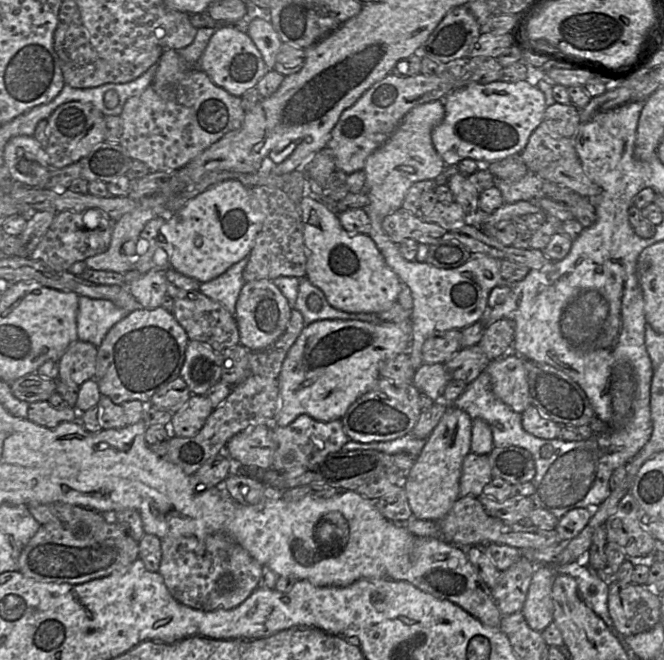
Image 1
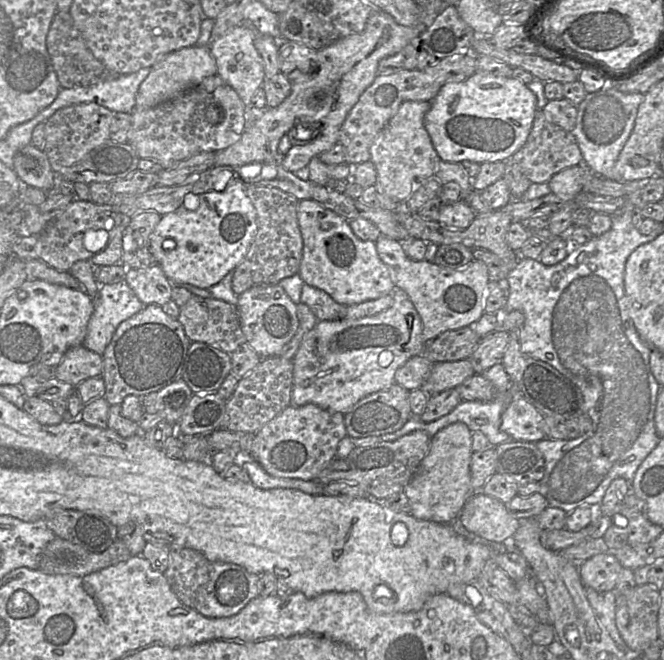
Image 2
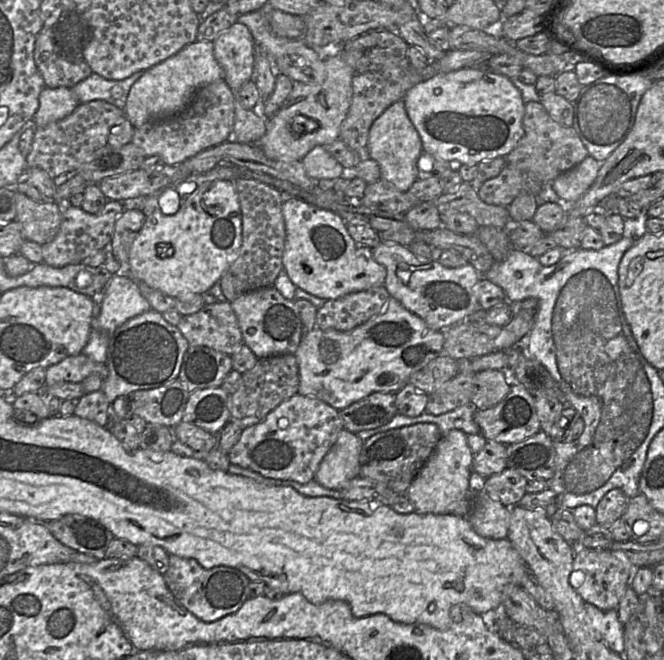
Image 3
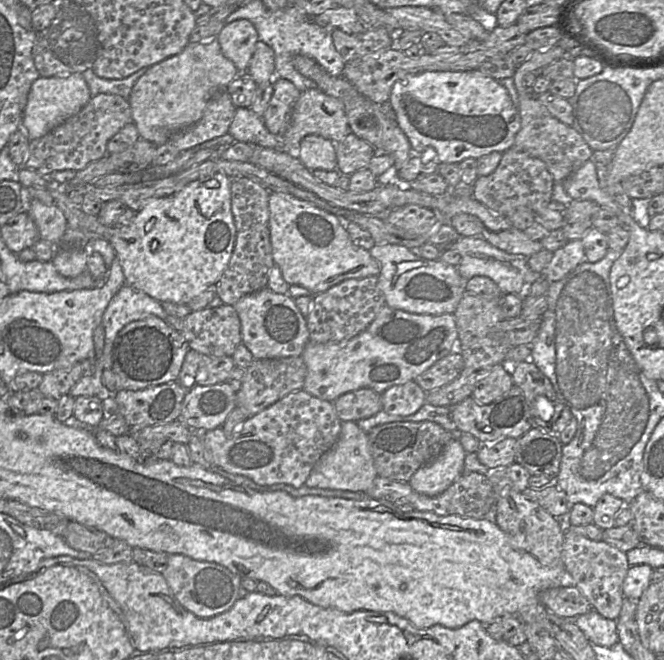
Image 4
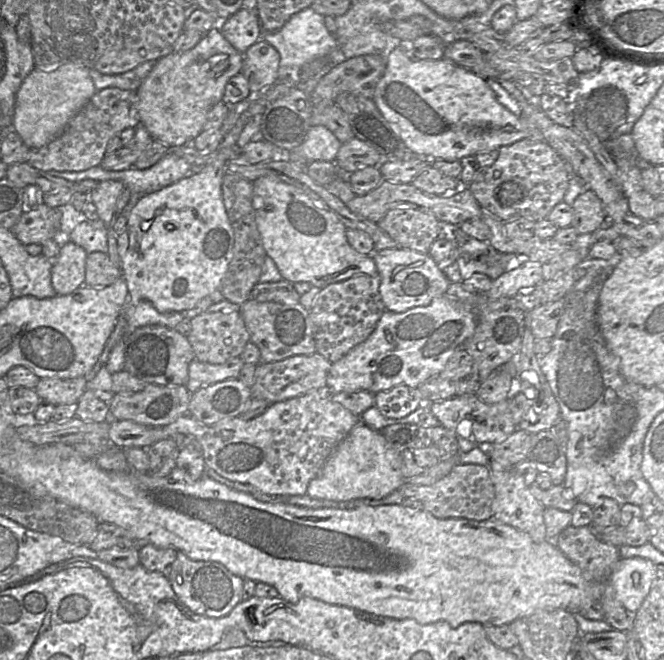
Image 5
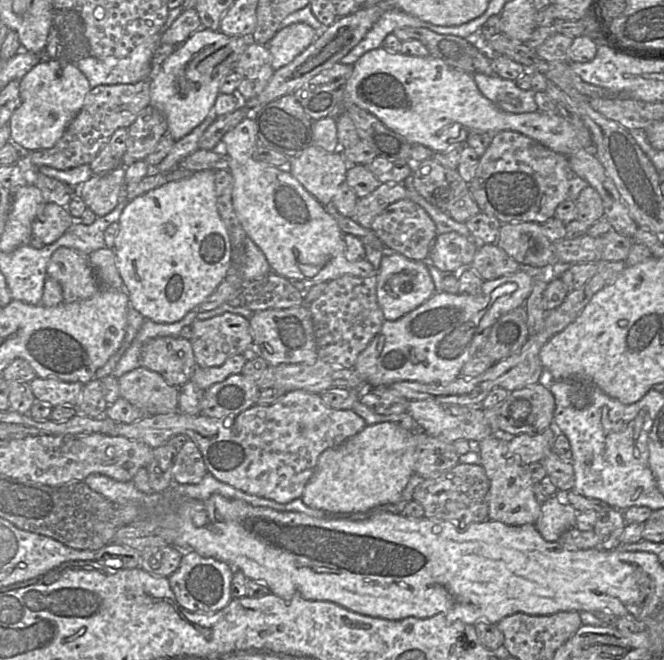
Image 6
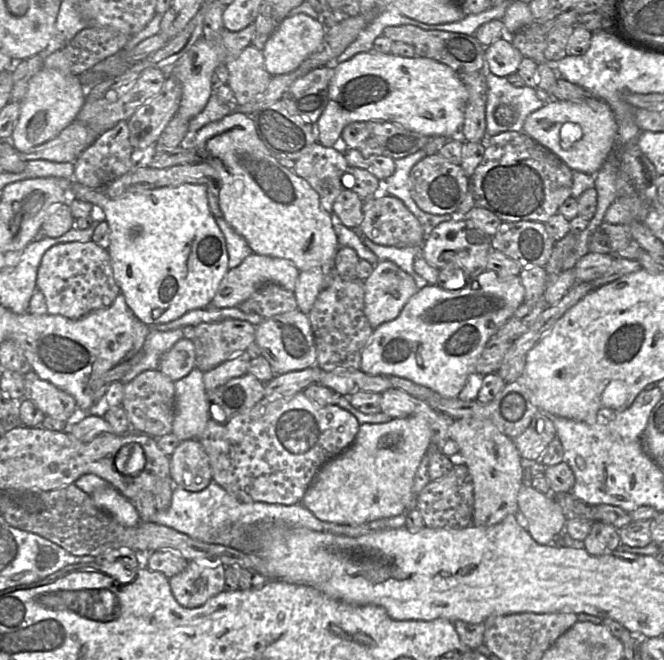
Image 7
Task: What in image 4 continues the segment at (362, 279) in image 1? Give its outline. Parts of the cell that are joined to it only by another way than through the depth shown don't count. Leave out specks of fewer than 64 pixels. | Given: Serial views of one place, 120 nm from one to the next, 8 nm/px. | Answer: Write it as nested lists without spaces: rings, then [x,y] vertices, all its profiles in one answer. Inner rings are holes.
[[[270,192],[269,231],[272,256],[274,263],[280,267],[282,276],[289,285],[304,287],[315,295],[327,291],[344,280],[379,276],[381,271],[379,262],[371,256],[368,250],[352,241],[345,222],[309,201],[301,200],[288,193]]]

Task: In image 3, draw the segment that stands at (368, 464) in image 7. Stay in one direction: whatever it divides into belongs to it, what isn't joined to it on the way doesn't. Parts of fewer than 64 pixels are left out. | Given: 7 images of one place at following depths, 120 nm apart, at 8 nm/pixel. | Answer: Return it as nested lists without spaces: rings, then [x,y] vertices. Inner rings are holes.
[[[343,428],[321,461],[314,480],[327,489],[343,489],[350,480],[359,476],[363,443],[357,434]]]

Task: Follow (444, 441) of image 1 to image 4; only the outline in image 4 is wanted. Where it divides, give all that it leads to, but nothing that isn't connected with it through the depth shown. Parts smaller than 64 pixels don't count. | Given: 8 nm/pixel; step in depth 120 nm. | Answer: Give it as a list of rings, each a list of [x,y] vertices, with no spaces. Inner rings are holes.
[[[454,437],[429,463],[420,467],[409,484],[420,494],[430,497],[444,492],[464,471],[466,451]]]

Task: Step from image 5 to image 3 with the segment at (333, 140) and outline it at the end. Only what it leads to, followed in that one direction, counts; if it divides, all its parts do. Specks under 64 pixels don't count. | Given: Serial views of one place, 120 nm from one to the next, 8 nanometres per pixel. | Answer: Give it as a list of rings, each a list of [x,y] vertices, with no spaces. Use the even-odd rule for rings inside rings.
[[[315,146],[301,162],[307,176],[314,181],[339,178],[344,169],[324,146]]]

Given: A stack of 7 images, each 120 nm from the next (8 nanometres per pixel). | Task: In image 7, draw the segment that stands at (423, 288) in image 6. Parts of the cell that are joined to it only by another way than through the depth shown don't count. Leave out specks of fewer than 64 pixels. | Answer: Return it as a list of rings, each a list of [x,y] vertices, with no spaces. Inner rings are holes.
[[[381,260],[364,280],[364,313],[371,327],[399,316],[418,291],[413,277],[389,260]]]

